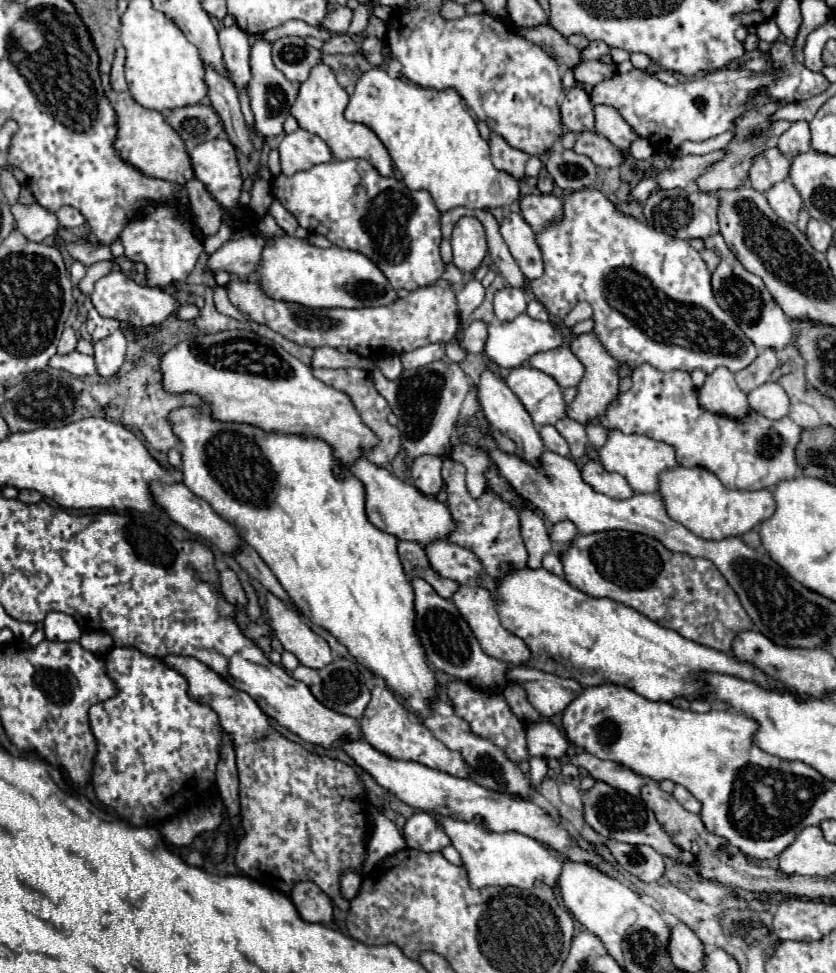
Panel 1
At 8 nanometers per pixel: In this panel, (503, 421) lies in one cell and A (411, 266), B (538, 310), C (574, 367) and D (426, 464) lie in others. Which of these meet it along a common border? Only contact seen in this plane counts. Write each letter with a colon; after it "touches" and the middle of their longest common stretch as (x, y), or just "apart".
A: apart
B: apart
C: apart
D: apart

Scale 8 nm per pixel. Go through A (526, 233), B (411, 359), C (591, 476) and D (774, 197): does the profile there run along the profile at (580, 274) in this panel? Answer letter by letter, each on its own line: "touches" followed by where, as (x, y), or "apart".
A: touches (541, 258)
B: apart
C: apart
D: apart

